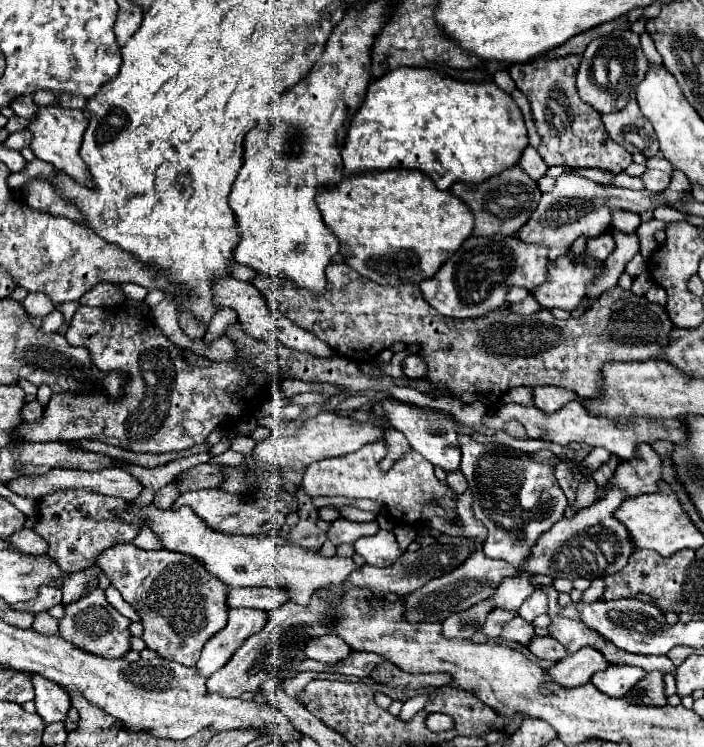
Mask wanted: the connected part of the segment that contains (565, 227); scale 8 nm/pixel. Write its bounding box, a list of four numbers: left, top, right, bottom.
[518,174,654,260]

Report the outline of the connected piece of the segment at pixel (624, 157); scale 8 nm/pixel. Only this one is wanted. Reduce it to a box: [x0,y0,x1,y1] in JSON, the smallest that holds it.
[508,54,632,174]

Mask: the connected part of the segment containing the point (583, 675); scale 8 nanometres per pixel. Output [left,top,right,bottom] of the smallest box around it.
[546,646,610,688]

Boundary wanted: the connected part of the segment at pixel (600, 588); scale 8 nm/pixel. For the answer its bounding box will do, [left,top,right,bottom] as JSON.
[582,578,604,602]

